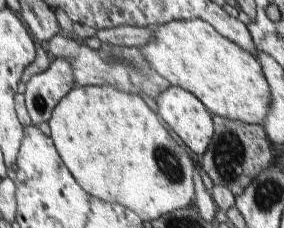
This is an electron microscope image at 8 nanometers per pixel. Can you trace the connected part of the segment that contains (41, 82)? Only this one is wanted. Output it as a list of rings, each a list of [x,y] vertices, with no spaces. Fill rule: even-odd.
[[[56,58],[46,71],[30,77],[24,94],[26,109],[34,125],[49,123],[52,113],[75,85],[75,69],[64,58]]]

